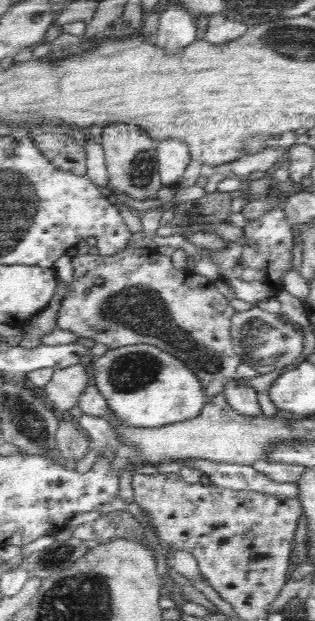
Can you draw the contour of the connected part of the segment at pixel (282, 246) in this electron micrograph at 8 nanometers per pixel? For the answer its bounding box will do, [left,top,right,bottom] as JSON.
[207,193,293,304]

